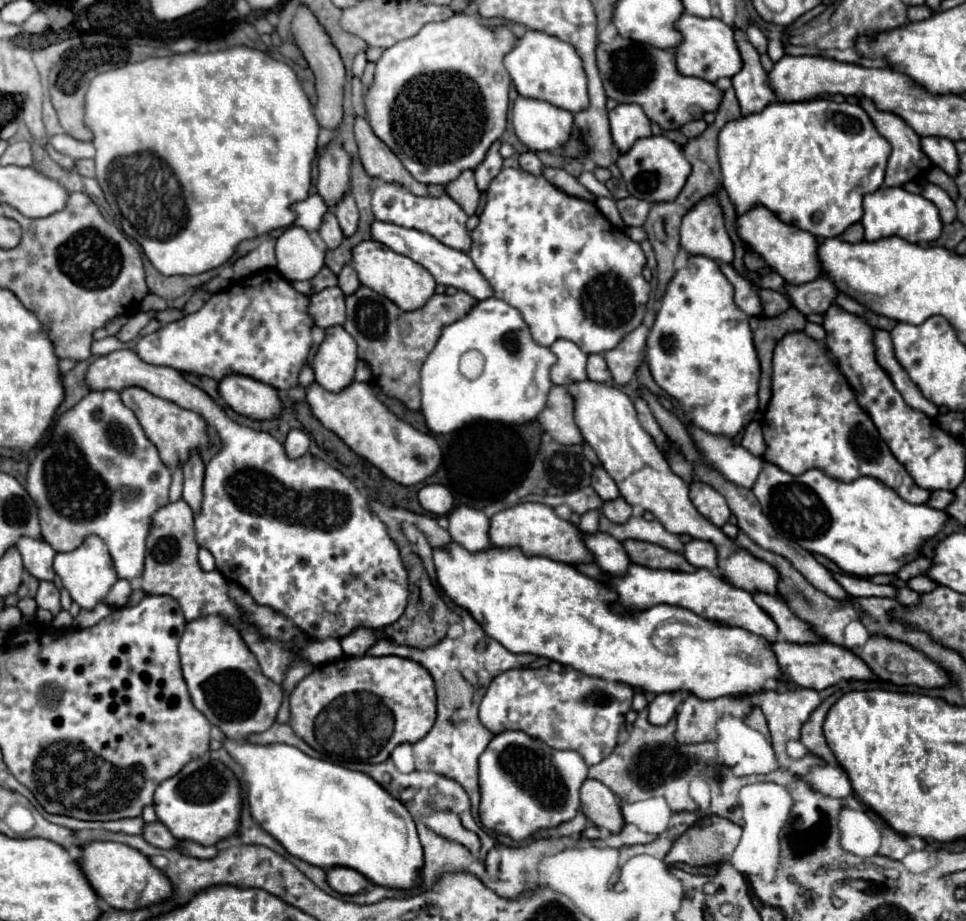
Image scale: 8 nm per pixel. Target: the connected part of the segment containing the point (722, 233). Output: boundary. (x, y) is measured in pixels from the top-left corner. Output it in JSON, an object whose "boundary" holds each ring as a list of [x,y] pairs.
{"boundary":[[[715,194],[701,198],[701,202],[685,214],[681,224],[681,246],[689,254],[701,254],[731,264],[733,242],[725,230],[723,208]]]}

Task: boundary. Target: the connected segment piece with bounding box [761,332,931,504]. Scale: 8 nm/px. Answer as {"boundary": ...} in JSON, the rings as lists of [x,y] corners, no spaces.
{"boundary":[[[805,332],[787,334],[775,346],[773,398],[761,424],[767,444],[763,460],[773,462],[793,476],[819,468],[843,482],[861,476],[877,478],[911,504],[925,504],[931,496],[931,492],[917,486],[909,472],[893,458],[869,414],[857,404],[853,388],[837,370],[829,350]]]}

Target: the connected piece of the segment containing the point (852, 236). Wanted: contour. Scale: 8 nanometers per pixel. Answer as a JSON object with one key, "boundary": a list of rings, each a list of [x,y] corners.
{"boundary":[[[853,224],[853,226],[849,226],[843,234],[841,234],[841,238],[845,240],[845,242],[851,242],[851,244],[855,244],[855,242],[863,242],[863,224]]]}

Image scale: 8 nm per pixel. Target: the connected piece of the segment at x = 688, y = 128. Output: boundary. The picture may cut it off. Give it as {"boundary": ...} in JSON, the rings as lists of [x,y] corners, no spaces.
{"boundary":[[[693,120],[693,122],[689,122],[689,124],[685,124],[683,128],[681,128],[681,132],[689,138],[689,140],[693,140],[693,138],[697,138],[697,134],[701,134],[703,130],[705,130],[705,120]]]}

